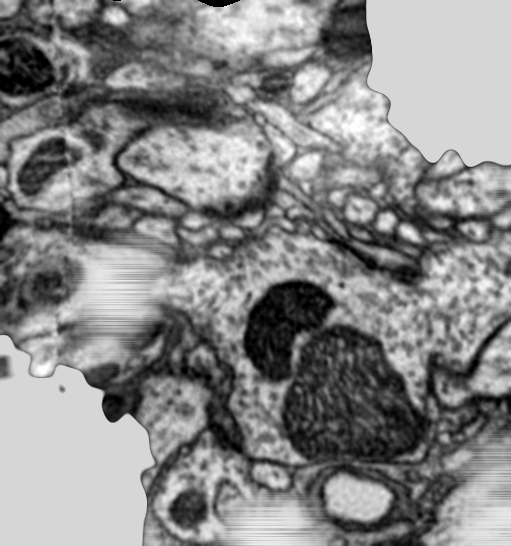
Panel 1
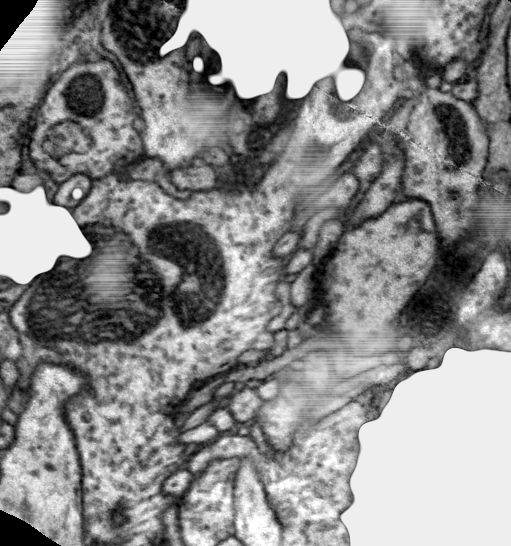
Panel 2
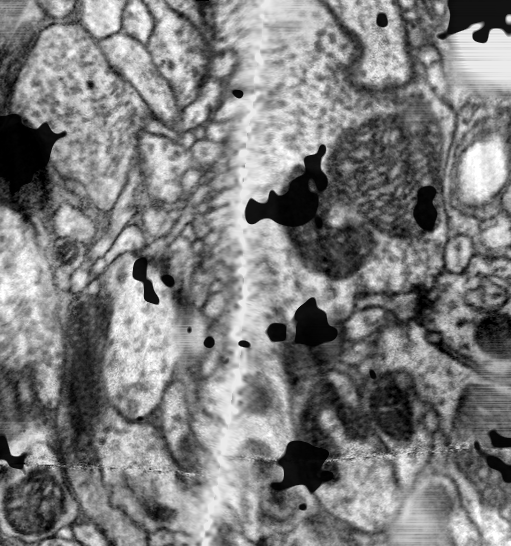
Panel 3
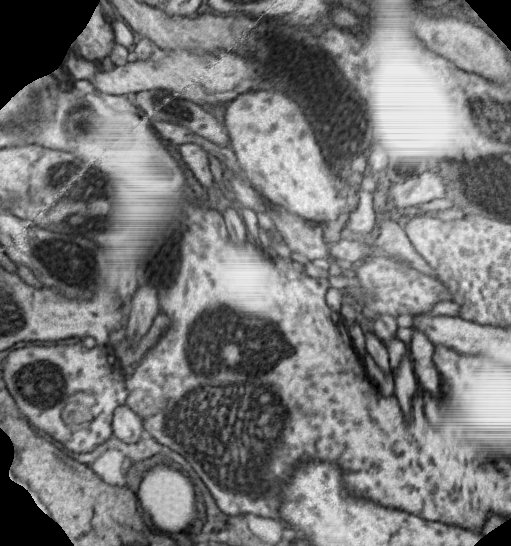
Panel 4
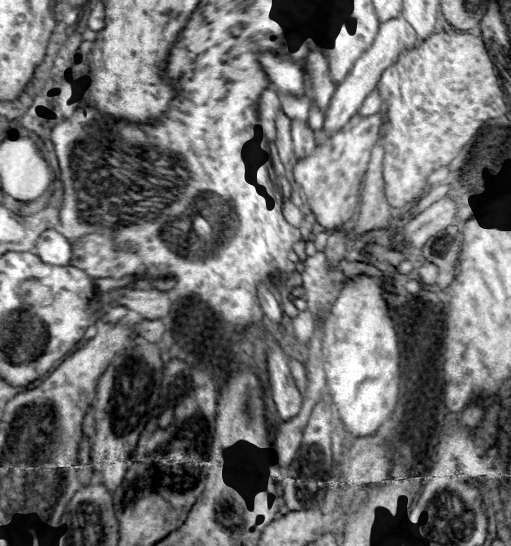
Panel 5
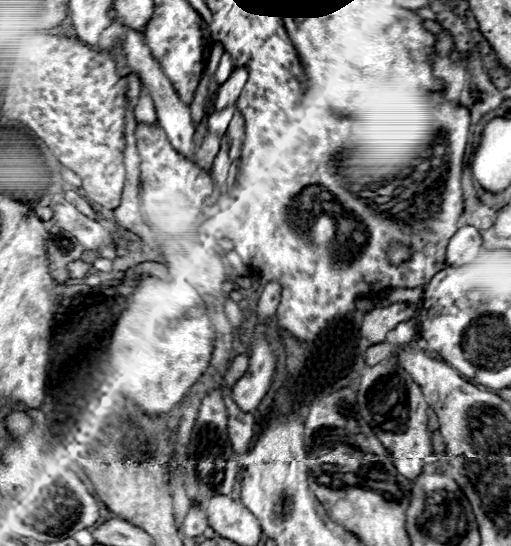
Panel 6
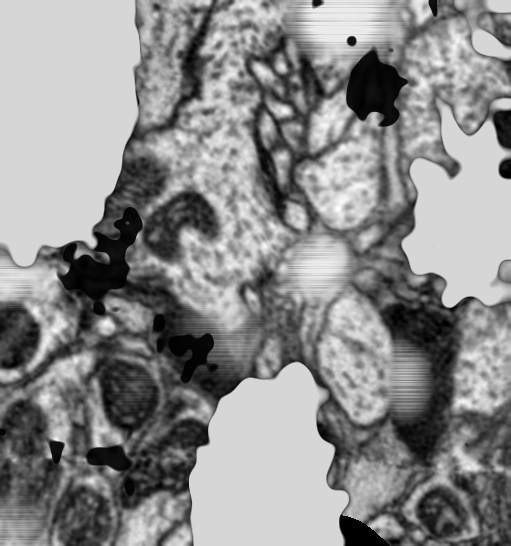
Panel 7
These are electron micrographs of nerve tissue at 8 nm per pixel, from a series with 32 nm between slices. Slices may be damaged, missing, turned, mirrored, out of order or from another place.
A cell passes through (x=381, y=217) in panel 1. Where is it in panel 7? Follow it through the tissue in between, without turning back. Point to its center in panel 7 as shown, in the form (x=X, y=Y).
(x=281, y=111)

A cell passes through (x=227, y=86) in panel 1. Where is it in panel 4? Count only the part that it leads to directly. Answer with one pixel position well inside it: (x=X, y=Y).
(x=376, y=160)

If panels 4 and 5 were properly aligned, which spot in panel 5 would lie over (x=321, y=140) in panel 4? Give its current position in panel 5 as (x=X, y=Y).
(x=402, y=334)

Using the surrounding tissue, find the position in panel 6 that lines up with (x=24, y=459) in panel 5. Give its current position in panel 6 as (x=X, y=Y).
(x=499, y=449)

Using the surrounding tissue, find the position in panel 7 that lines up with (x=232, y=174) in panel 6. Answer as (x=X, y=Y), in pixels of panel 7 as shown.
(x=269, y=163)

